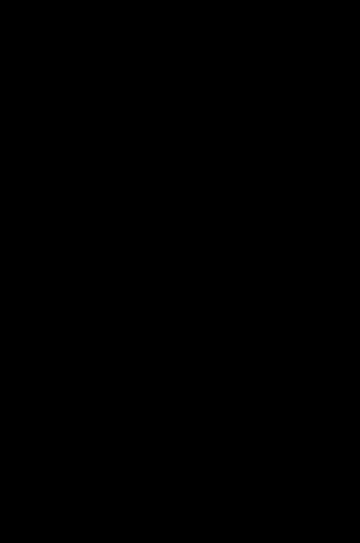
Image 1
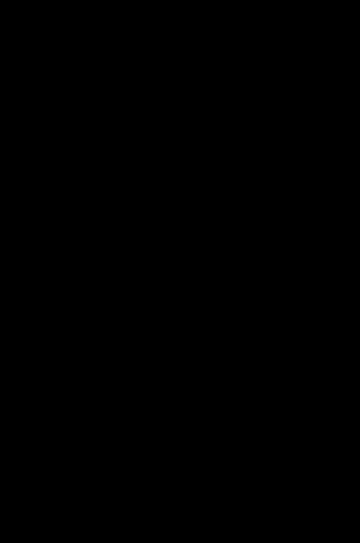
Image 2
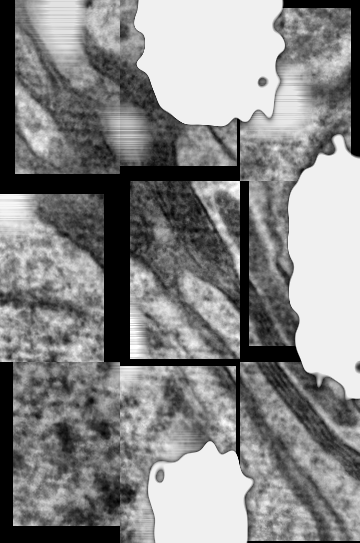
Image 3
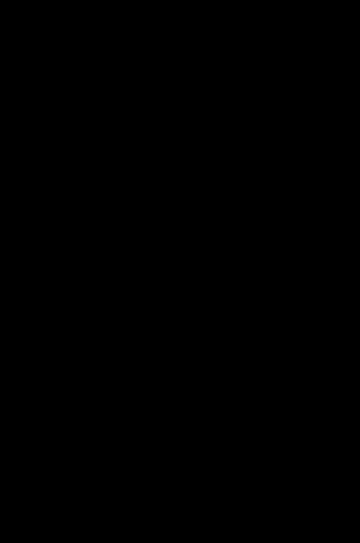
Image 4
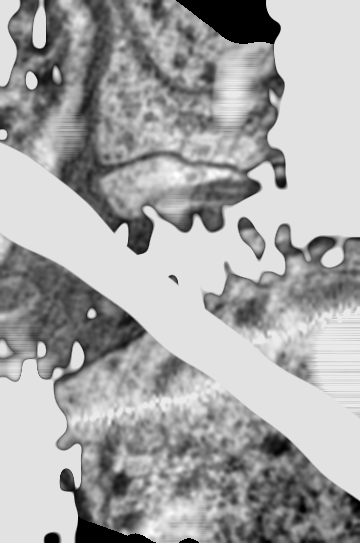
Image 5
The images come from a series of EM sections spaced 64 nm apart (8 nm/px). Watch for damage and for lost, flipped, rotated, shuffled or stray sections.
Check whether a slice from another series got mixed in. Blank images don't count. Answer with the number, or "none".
none

